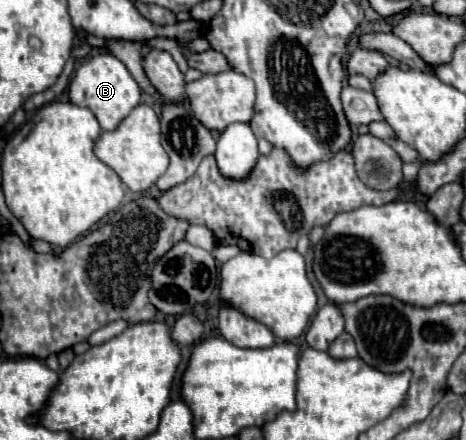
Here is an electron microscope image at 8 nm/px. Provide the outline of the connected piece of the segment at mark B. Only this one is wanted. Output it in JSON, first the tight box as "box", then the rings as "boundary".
{"box":[68,53,142,131],"boundary":[[[100,53],[88,57],[78,65],[78,69],[72,75],[68,95],[72,103],[88,107],[96,115],[102,131],[114,131],[120,125],[120,121],[140,103],[142,89],[120,59],[116,59],[110,53]]]}

